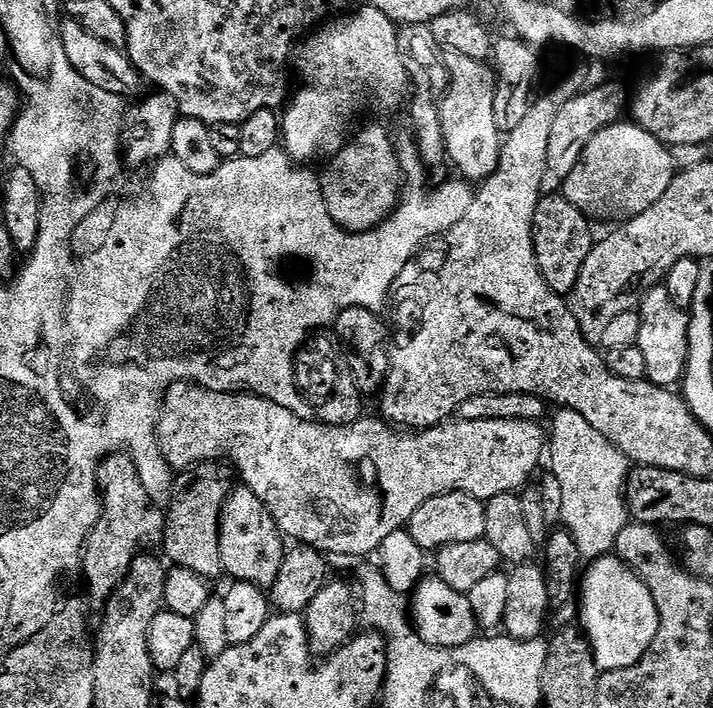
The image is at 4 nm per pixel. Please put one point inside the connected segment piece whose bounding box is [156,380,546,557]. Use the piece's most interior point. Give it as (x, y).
(343, 489)

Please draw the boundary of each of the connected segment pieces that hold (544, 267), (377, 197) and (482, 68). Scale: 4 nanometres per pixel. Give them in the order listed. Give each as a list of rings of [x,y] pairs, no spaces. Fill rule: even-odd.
[[[563,194],[541,195],[534,214],[534,254],[538,258],[538,270],[542,270],[542,278],[546,278],[546,286],[567,297],[576,286],[578,274],[586,262],[594,243],[589,217],[583,210],[574,206]]]
[[[368,124],[360,133],[358,132],[325,163],[328,165],[325,166],[324,172],[319,173],[320,189],[324,195],[326,210],[330,218],[334,218],[337,226],[345,228],[347,232],[369,232],[371,228],[376,228],[381,221],[392,214],[402,192],[402,173],[390,132],[388,136],[387,130],[380,124]]]
[[[450,51],[443,53],[442,68],[448,73],[448,90],[440,103],[448,160],[466,179],[482,182],[498,166],[502,143],[502,133],[496,124],[495,71],[485,61]]]

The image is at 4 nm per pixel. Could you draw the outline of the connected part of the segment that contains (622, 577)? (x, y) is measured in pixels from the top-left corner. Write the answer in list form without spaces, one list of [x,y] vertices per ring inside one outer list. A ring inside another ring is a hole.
[[[615,554],[601,556],[587,565],[578,588],[579,604],[579,623],[601,672],[622,670],[637,664],[646,650],[650,650],[660,629],[658,606],[654,606],[650,590],[635,570]]]

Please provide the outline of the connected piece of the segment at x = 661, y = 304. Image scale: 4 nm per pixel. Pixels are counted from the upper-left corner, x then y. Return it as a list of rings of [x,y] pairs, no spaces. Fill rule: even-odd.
[[[657,286],[643,293],[644,301],[638,304],[640,329],[635,344],[646,358],[646,379],[663,388],[675,389],[683,381],[688,365],[688,317],[683,308],[674,306],[667,287]]]

